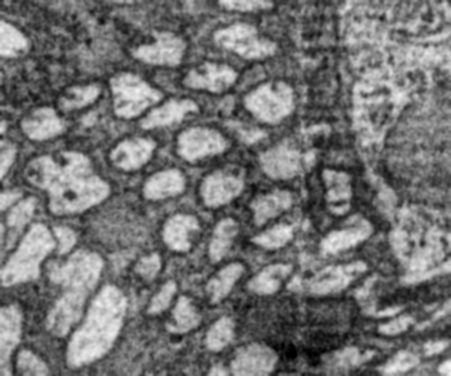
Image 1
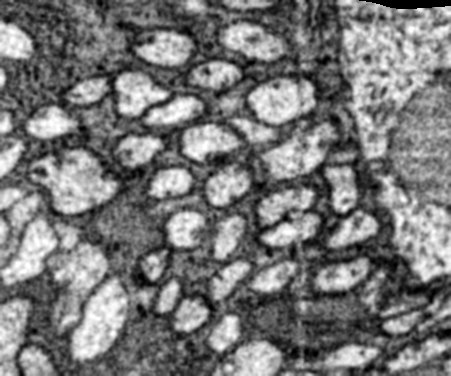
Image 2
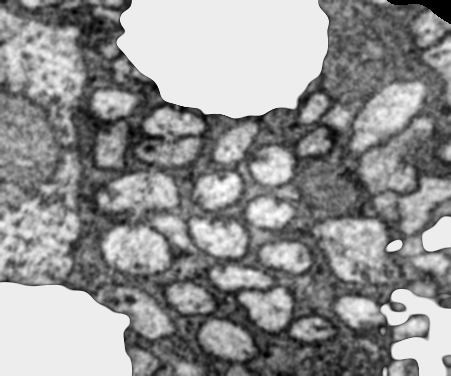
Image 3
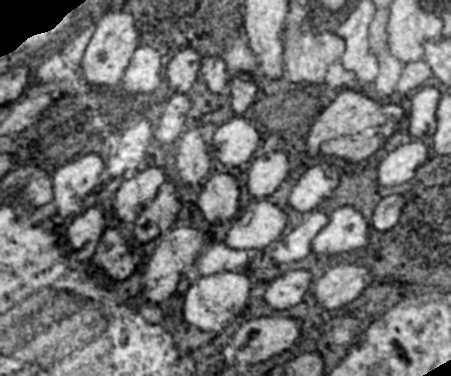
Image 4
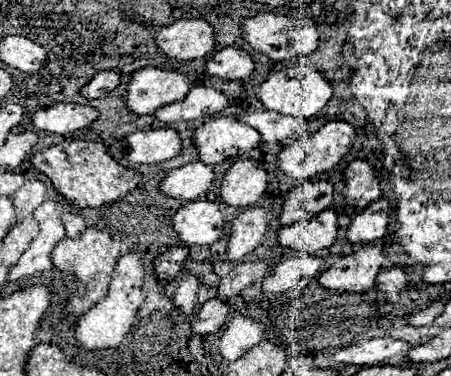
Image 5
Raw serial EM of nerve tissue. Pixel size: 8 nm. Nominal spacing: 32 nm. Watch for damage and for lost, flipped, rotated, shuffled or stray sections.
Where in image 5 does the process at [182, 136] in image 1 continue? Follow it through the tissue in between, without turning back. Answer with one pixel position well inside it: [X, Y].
[221, 140]

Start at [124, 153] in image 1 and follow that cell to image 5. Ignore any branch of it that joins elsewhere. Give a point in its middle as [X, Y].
[155, 146]

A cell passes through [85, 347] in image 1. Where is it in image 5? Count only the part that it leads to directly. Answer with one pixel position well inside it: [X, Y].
[102, 327]

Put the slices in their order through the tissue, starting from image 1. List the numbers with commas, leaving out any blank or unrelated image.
1, 2, 3, 4, 5

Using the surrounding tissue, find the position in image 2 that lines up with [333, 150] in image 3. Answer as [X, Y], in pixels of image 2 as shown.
[139, 263]

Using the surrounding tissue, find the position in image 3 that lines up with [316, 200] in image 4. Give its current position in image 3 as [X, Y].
[273, 267]

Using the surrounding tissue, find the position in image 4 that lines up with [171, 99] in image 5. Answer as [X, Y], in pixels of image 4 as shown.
[319, 238]

